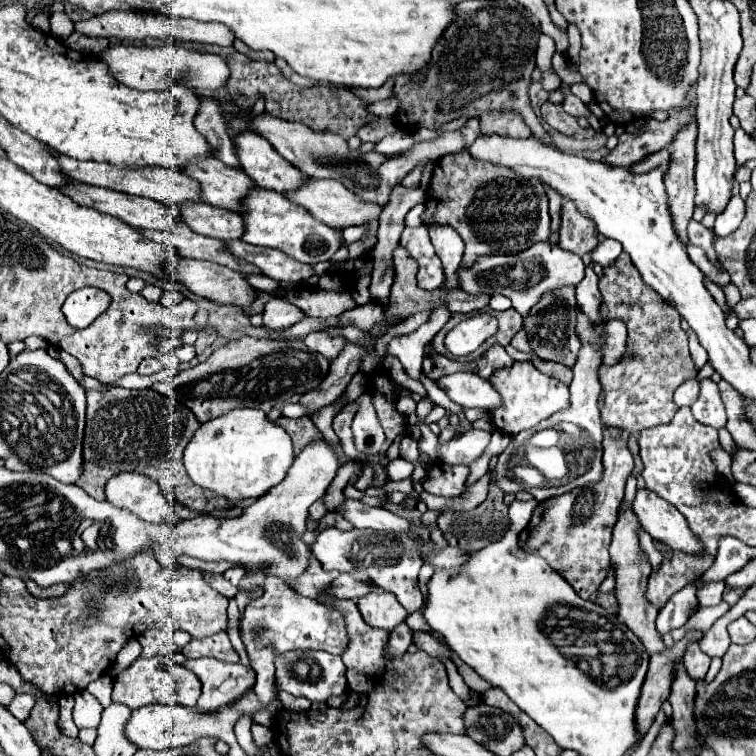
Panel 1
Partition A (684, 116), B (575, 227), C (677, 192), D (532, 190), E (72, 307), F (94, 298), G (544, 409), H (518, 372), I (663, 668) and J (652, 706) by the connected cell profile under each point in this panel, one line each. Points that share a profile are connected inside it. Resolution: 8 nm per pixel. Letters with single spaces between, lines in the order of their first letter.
A
B
C
D
E F
G H
I J

